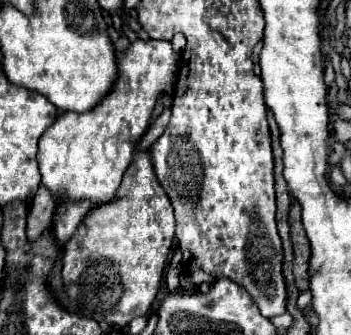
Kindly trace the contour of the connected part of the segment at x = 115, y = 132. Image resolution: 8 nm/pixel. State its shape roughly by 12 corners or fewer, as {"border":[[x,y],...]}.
{"border":[[170,41],[118,53],[118,85],[94,113],[40,137],[42,185],[58,203],[110,203],[158,95],[148,69]]}

